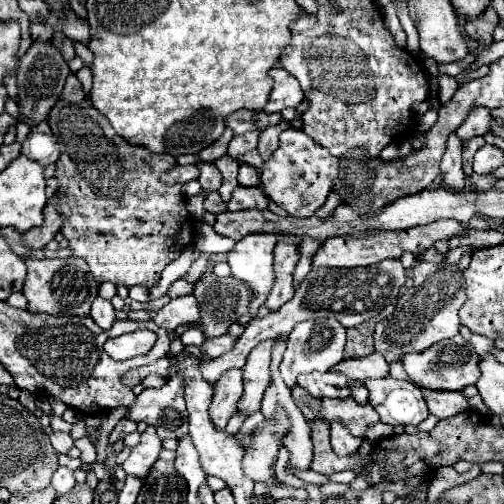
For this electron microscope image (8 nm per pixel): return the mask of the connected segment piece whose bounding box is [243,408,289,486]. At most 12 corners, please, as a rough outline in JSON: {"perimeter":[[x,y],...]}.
{"perimeter":[[279,408],[275,420],[253,436],[243,470],[253,482],[275,486],[271,464],[289,420]]}

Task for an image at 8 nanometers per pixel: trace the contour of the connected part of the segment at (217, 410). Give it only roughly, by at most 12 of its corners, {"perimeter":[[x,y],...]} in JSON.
{"perimeter":[[233,368],[213,384],[209,416],[217,428],[237,412],[243,370]]}

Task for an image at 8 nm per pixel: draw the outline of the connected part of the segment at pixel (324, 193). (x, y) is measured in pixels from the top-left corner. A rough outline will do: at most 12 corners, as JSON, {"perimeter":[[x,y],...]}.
{"perimeter":[[301,128],[281,134],[263,192],[289,216],[313,216],[339,158]]}

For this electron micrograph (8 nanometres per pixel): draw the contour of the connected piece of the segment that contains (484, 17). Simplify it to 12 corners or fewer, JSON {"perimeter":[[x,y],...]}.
{"perimeter":[[487,8],[465,20],[469,38],[489,46],[499,16]]}

